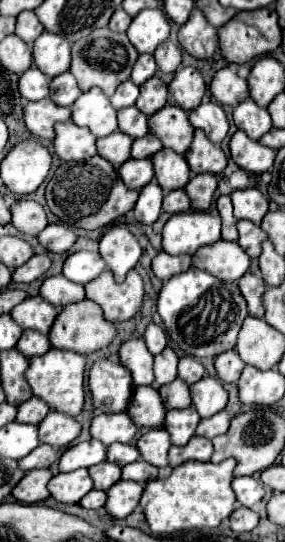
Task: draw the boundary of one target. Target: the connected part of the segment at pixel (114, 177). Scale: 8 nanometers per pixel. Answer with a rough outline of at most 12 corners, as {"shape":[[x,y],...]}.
{"shape":[[101,156],[63,162],[47,182],[47,206],[83,230],[135,206]]}

